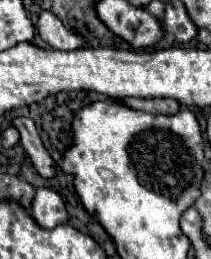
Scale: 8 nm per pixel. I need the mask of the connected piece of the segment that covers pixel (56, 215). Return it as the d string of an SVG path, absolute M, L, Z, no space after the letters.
M40 187L32 203L32 217L44 229L54 229L60 223L66 223L68 213L66 213L64 199L54 189Z

